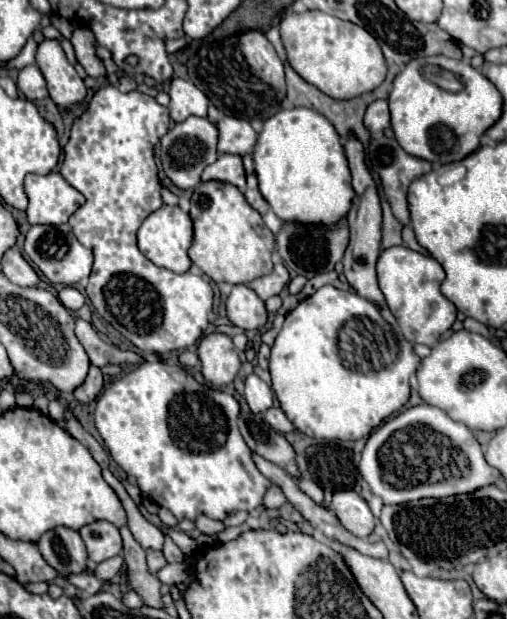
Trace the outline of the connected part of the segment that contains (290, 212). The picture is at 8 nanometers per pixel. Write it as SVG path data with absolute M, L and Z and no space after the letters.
M292 108L280 110L270 116L262 132L258 134L258 142L254 148L255 174L260 184L260 192L266 202L272 206L276 216L284 222L320 222L320 224L336 224L350 210L350 200L354 198L354 190L350 188L350 168L344 156L340 136L334 126L312 108Z

